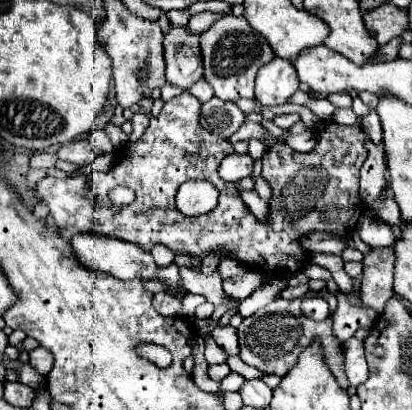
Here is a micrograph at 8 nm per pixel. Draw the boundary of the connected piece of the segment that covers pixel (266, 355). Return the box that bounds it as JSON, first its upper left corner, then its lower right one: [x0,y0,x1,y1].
[238,299,350,389]

